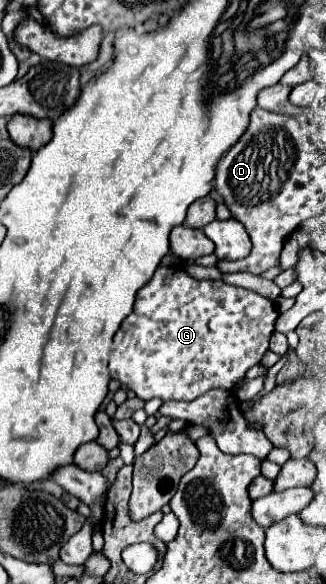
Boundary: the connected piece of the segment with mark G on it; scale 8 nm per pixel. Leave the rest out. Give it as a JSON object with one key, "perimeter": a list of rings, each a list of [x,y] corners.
{"perimeter":[[[160,265],[152,281],[136,295],[134,311],[124,319],[114,335],[110,357],[110,375],[132,389],[138,399],[148,401],[160,397],[164,401],[192,401],[208,389],[234,389],[244,379],[246,371],[260,363],[268,351],[270,337],[276,329],[278,311],[274,301],[256,291],[228,285],[224,281],[202,281],[188,275],[180,267]]]}

